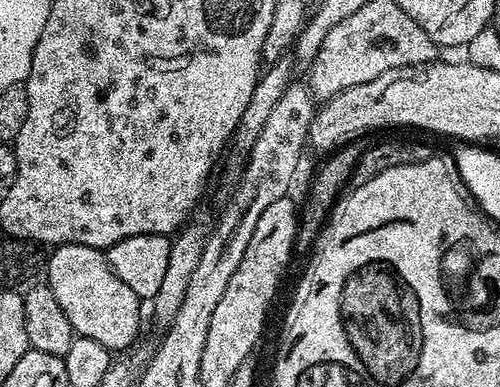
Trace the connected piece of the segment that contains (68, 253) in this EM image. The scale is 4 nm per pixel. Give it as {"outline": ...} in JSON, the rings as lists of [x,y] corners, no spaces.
{"outline":[[[60,245],[50,250],[45,283],[57,295],[61,311],[69,315],[69,323],[80,337],[97,339],[101,347],[118,351],[127,349],[139,333],[141,299],[133,295],[126,283],[121,283],[111,264],[100,250],[84,245]]]}

